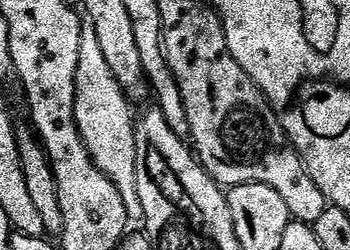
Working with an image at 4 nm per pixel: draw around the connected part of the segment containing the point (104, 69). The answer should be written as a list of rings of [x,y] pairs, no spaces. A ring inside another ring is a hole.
[[[91,27],[82,28],[79,39],[77,90],[75,91],[77,134],[83,139],[93,165],[115,185],[115,191],[123,195],[123,207],[127,207],[130,218],[137,219],[141,217],[141,204],[135,179],[135,113],[129,110],[129,104],[131,104],[130,98],[115,79],[111,67],[107,67],[107,59],[103,59],[103,51],[99,51],[99,39],[95,31]]]

